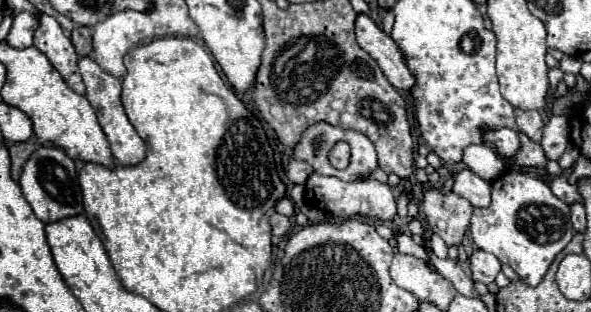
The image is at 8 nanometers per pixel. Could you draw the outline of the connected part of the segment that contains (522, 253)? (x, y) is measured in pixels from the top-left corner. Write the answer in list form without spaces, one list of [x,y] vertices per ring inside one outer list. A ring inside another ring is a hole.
[[[507,170],[493,182],[493,202],[487,208],[473,210],[469,234],[477,248],[495,254],[501,264],[511,266],[527,286],[535,288],[555,256],[571,242],[575,230],[571,226],[569,206],[543,180],[535,174]]]

